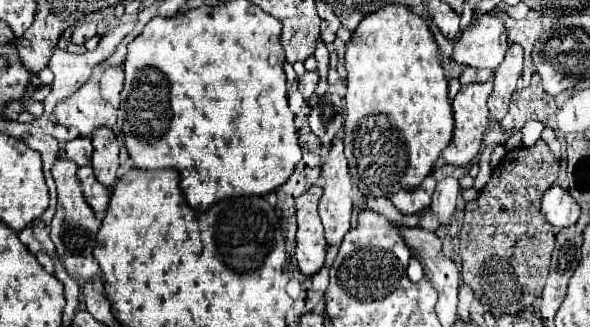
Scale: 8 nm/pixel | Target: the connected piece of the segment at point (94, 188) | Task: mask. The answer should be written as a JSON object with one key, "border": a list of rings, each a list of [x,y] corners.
{"border":[[[81,166],[79,172],[77,172],[79,180],[81,180],[81,186],[83,186],[83,194],[85,194],[85,200],[87,204],[95,210],[95,212],[101,212],[107,208],[109,204],[109,188],[103,188],[103,184],[99,184],[93,176],[93,168],[91,166]]]}

